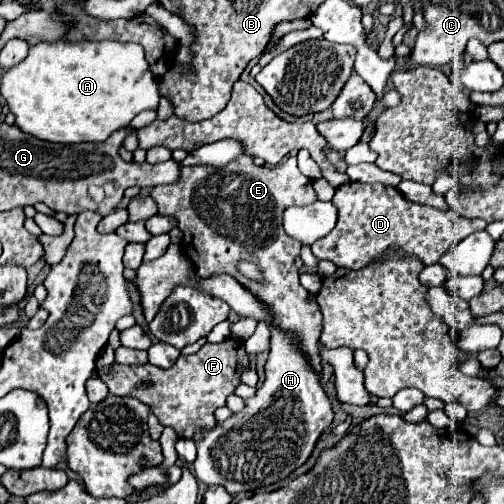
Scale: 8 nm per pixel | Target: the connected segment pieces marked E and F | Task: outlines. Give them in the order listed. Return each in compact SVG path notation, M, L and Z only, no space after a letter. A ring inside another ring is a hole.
M241 155L221 169L211 165L181 167L179 181L171 185L155 185L151 197L159 207L159 215L173 215L177 219L179 229L183 231L181 249L191 259L197 275L209 279L217 273L227 273L245 289L253 291L257 299L269 307L273 323L295 335L309 365L321 375L321 311L299 283L295 257L299 255L301 243L285 235L281 227L281 217L287 207L317 201L313 181L299 171L297 159L289 157L275 169L253 165L249 155ZM241 259L255 263L263 271L265 283L255 283L243 277L235 269L235 263Z
M225 339L223 343L205 343L193 355L181 355L173 367L161 369L155 365L119 365L115 363L109 373L99 373L109 393L119 397L135 397L151 407L161 425L173 427L181 439L193 439L195 431L211 429L215 425L213 411L225 405L225 399L241 383L241 373L249 369L249 357L243 341Z

